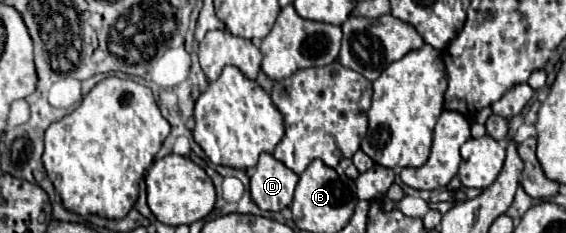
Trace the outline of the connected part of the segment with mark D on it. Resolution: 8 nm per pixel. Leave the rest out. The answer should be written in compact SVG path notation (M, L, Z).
M263 153L251 173L251 197L261 211L281 211L291 205L299 177L273 155Z

